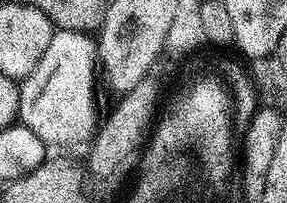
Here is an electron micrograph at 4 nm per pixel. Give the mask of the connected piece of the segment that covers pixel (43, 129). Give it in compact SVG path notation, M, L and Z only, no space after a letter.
M56 30L46 47L42 60L38 60L38 68L30 72L20 82L20 117L19 121L30 132L34 132L49 147L59 146L65 139L79 137L82 140L89 137L95 129L96 114L96 78L98 82L98 46L91 42L88 34L79 34L73 30Z

